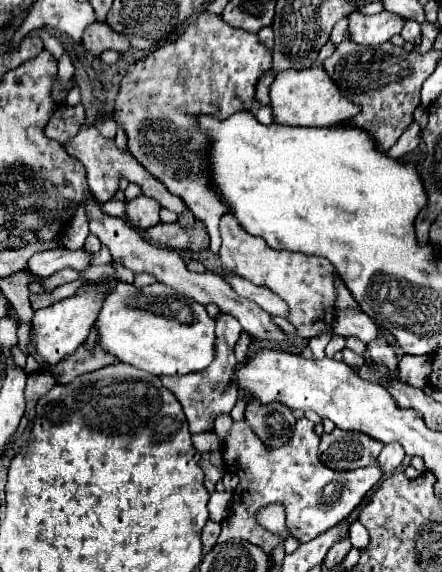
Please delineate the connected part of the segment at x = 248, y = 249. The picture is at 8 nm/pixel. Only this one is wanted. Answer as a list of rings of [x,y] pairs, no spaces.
[[[226,213],[220,219],[220,233],[222,233],[222,249],[220,249],[222,265],[228,271],[232,271],[256,285],[264,285],[270,291],[274,291],[276,295],[280,295],[290,307],[288,321],[296,327],[298,337],[310,339],[310,337],[332,331],[332,323],[336,317],[336,307],[334,307],[336,275],[334,275],[332,263],[328,263],[328,259],[270,249],[264,239],[248,235],[232,213]]]

